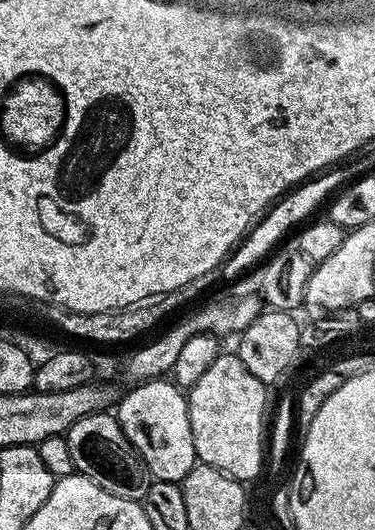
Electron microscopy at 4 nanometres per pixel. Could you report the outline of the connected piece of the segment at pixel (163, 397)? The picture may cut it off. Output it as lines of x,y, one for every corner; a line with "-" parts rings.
171,379
146,380
137,383
118,400
114,415
126,438
142,454
153,480
180,484
198,461
194,450
194,434
190,430
188,398

